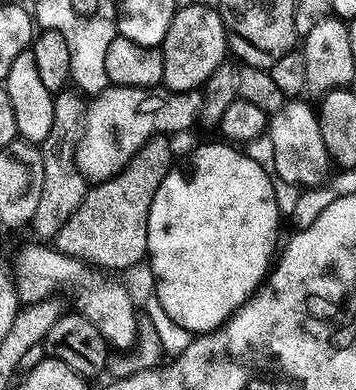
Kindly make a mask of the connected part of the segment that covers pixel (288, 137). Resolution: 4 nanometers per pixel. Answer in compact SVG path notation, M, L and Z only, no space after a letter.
M288 99L281 106L281 110L270 113L265 135L272 144L274 175L304 190L322 185L332 171L333 161L325 150L325 142L321 138L316 109L312 105L310 108L303 100L305 99Z

